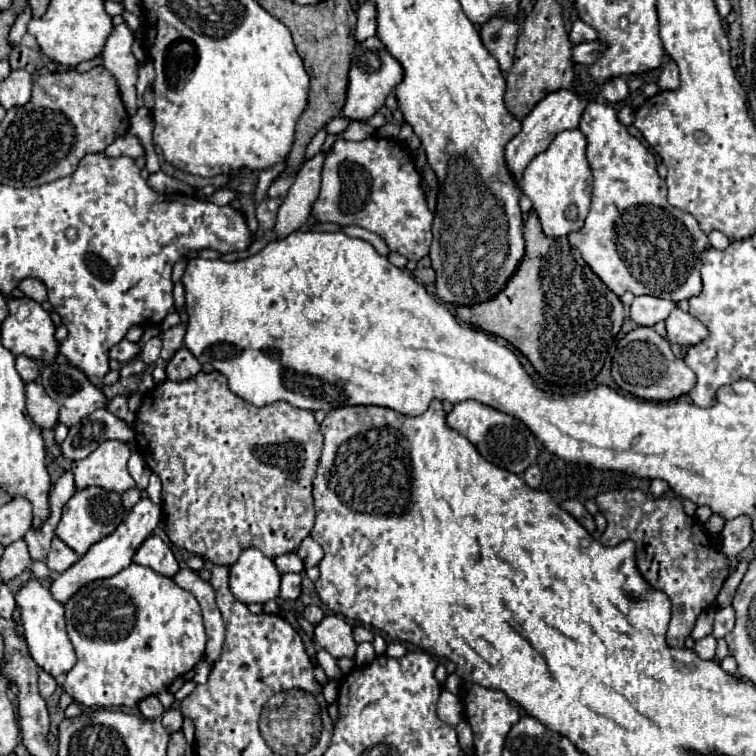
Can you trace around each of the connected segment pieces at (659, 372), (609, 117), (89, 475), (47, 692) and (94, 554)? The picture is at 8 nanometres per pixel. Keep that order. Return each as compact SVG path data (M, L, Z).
M638 327L620 339L612 361L612 377L622 391L646 401L678 399L696 383L694 371L686 367L682 357L672 353L668 339L660 337L652 327Z
M592 101L582 115L580 131L588 139L588 163L594 175L594 189L586 223L580 231L568 235L570 245L580 251L592 271L618 297L630 291L634 295L654 295L678 303L698 295L702 291L700 255L704 249L708 249L708 237L702 233L692 215L668 203L666 181L656 173L654 153L650 153L642 141L628 133L628 129L618 121L616 109L608 103Z
M122 441L100 443L100 447L92 451L86 459L72 463L76 489L96 485L106 491L124 493L126 489L136 487L134 479L128 473L130 453L132 453L130 443Z
M38 671L38 689L40 689L40 695L44 697L44 699L48 699L52 693L54 693L54 689L56 689L56 679L52 677L52 675L48 675L46 671Z
M140 499L136 503L136 507L128 513L126 521L120 523L114 533L110 533L106 539L100 539L98 543L94 543L94 547L90 547L90 551L86 555L82 555L70 569L66 569L64 573L54 577L54 581L50 585L50 593L54 595L54 599L60 599L62 603L66 603L86 583L96 581L96 579L112 577L118 571L122 571L124 567L128 567L132 563L132 557L134 557L136 549L142 545L142 541L148 535L154 533L160 517L162 517L162 511L160 511L160 507L156 503L152 503L150 499Z

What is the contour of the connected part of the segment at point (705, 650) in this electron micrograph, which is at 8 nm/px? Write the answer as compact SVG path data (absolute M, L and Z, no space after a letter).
M712 635L696 641L696 653L702 659L714 659L714 651L716 651L716 639Z

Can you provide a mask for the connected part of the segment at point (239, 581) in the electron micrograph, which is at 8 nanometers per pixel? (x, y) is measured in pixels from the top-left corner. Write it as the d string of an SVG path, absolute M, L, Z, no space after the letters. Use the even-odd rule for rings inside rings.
M246 549L234 565L230 565L230 591L244 605L266 603L278 599L280 573L272 559L258 549Z

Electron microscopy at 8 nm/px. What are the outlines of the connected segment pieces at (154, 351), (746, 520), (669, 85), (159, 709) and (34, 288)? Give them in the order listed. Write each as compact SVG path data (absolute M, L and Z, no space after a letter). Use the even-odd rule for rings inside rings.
M152 337L140 351L140 359L148 365L154 365L154 361L160 357L160 349L162 349L162 339L160 337Z
M746 515L726 521L726 527L722 529L720 537L722 537L722 551L730 557L730 575L738 564L738 553L750 545L752 533L754 529L752 529L750 517Z
M668 61L664 63L662 67L662 75L658 79L658 87L660 89L676 89L680 85L680 79L678 79L678 67L674 61Z
M146 697L140 705L140 713L146 717L146 719L156 719L156 717L160 717L162 713L164 713L164 707L162 707L162 703L158 701L158 697Z
M22 279L22 281L18 283L18 289L20 289L26 297L30 297L30 299L34 299L34 301L38 301L38 303L46 301L46 287L44 287L44 283L38 281L38 279Z

